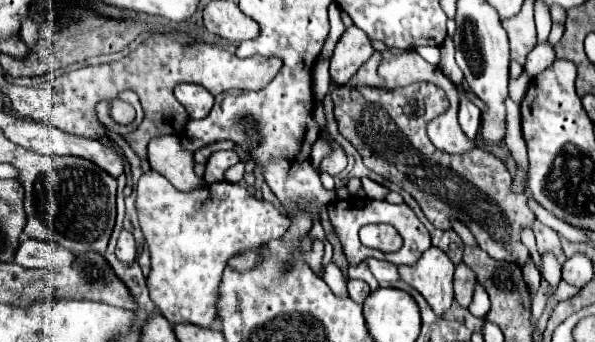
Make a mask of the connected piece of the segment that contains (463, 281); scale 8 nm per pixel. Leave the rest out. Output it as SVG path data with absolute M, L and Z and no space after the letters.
M459 264L455 268L455 280L453 280L455 300L459 302L459 306L463 306L463 308L469 306L469 302L473 298L473 284L475 284L475 274L465 264Z

